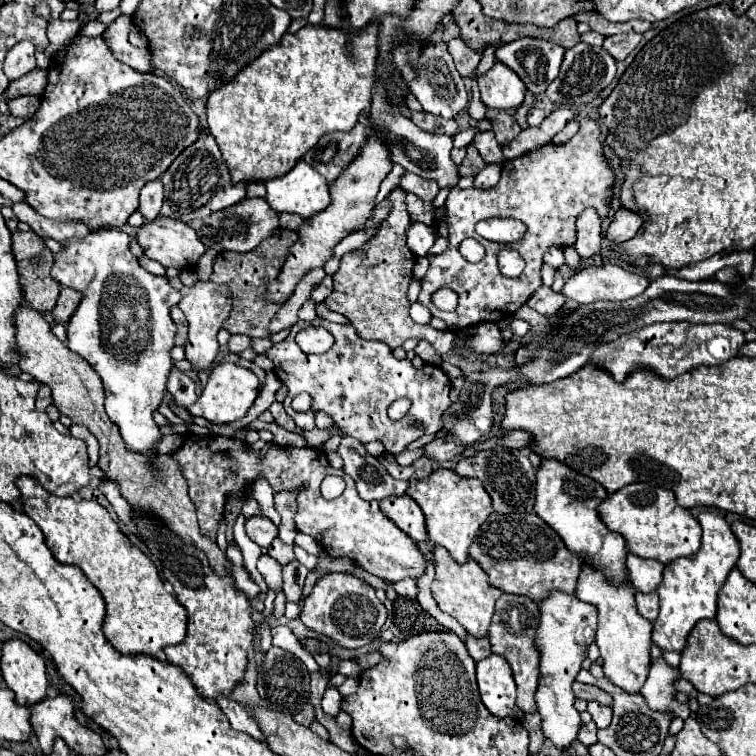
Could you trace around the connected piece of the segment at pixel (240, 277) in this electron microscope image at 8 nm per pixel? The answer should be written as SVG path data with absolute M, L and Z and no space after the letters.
M276 229L274 235L266 241L262 241L256 249L248 251L248 253L236 253L236 251L222 251L216 261L214 261L214 273L210 277L212 283L218 285L228 285L232 297L234 297L234 307L232 313L228 317L228 321L224 323L224 329L228 329L230 333L242 333L248 335L252 339L256 337L266 337L268 325L272 321L272 317L276 315L276 311L284 305L284 301L274 303L270 299L266 299L268 293L268 283L272 283L278 273L282 271L282 265L286 261L286 253L290 251L290 247L298 241L298 233L290 231L290 229Z

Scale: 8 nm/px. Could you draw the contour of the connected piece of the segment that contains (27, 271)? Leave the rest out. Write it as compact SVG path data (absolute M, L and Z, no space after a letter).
M14 231L12 233L12 251L18 261L18 273L22 277L24 285L24 297L36 311L52 311L56 307L58 295L60 295L60 283L52 279L50 269L54 265L54 253L46 247L44 239L40 239L34 231Z

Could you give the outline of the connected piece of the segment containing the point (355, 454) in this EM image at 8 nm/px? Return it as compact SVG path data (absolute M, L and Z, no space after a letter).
M342 437L338 453L344 459L344 471L356 481L362 499L384 501L388 497L400 497L406 493L408 481L394 479L376 457L368 455L358 439Z

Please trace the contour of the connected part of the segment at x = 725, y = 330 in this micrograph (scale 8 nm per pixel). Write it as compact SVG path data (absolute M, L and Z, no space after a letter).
M678 323L678 325L650 325L646 329L638 329L638 333L634 333L636 337L626 345L626 337L618 337L612 343L602 345L598 351L594 351L590 363L602 365L604 369L608 369L616 381L622 381L622 377L626 377L626 373L630 373L630 369L638 369L638 365L646 365L646 369L654 369L658 375L672 379L684 371L688 371L690 367L698 367L698 365L718 365L716 359L708 353L706 345L710 339L714 339L716 335L724 335L730 339L732 349L730 355L736 357L740 347L746 345L744 339L744 331L730 327L730 325L686 325L686 323Z

